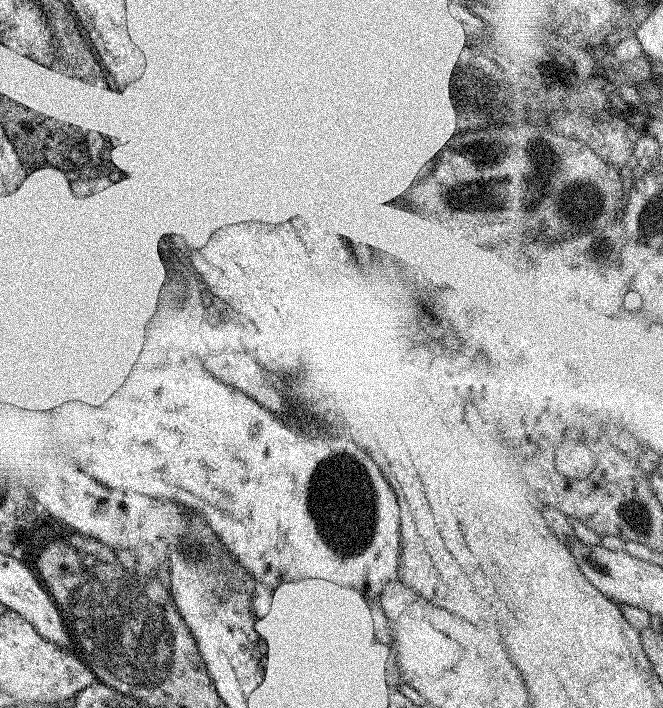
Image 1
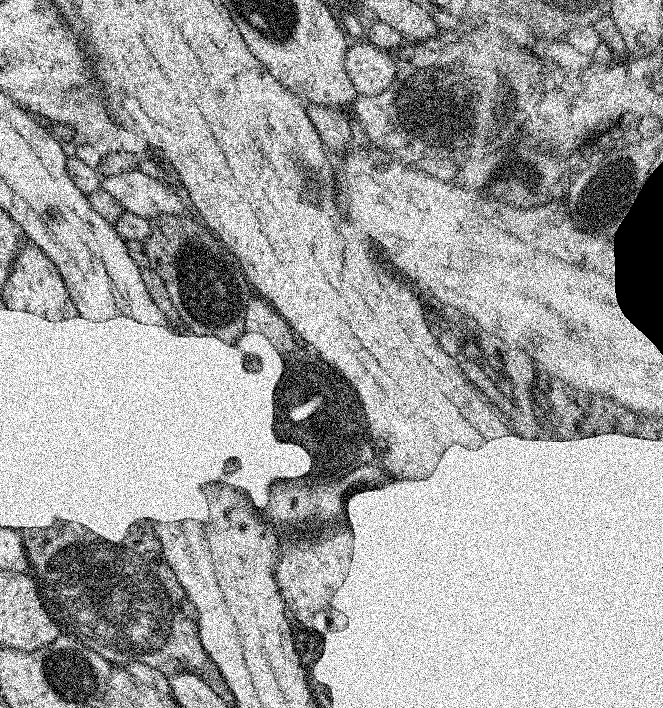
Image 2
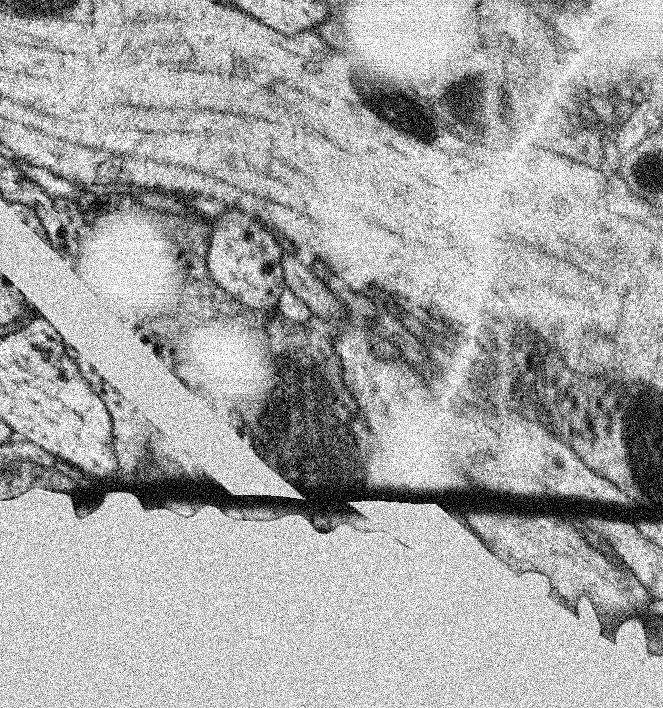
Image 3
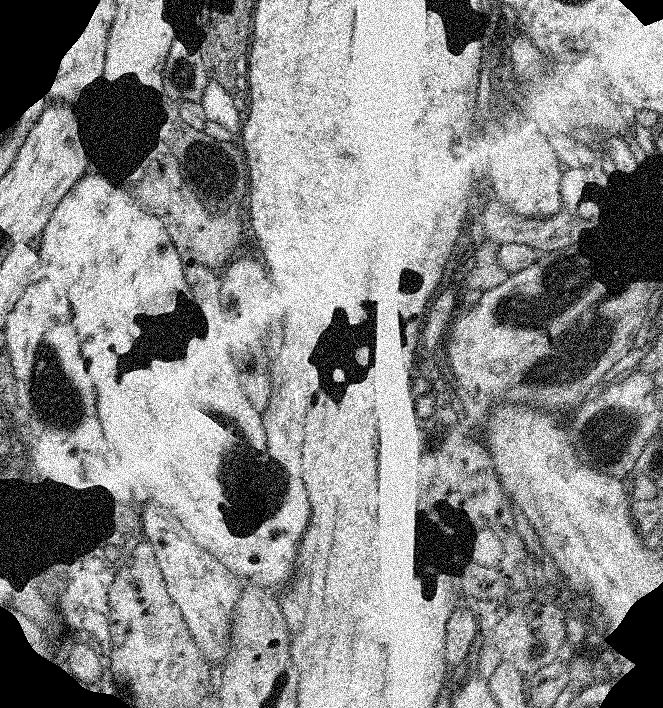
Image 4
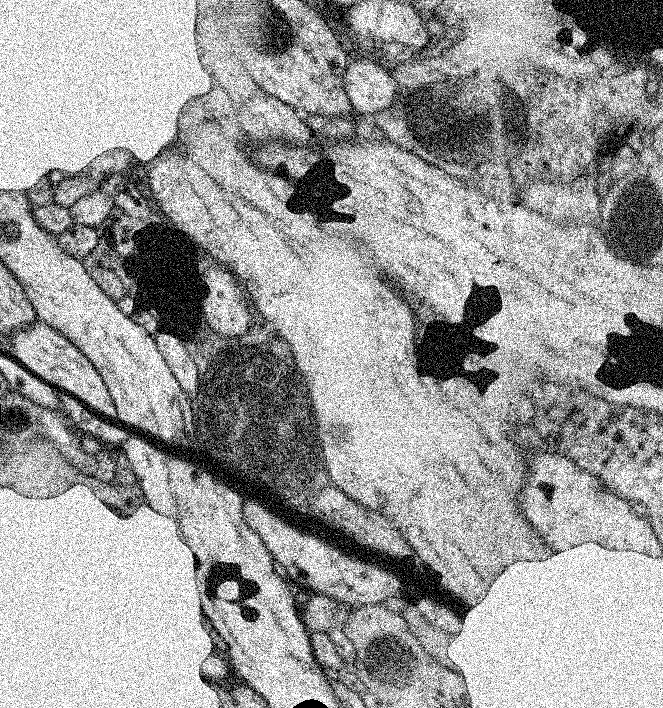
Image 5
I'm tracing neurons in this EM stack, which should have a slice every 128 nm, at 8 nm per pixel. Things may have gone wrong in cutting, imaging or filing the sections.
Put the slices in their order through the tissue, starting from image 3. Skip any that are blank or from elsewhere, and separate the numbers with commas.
3, 5, 2, 1, 4

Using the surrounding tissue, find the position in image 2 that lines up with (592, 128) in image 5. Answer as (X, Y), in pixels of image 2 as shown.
(586, 113)

